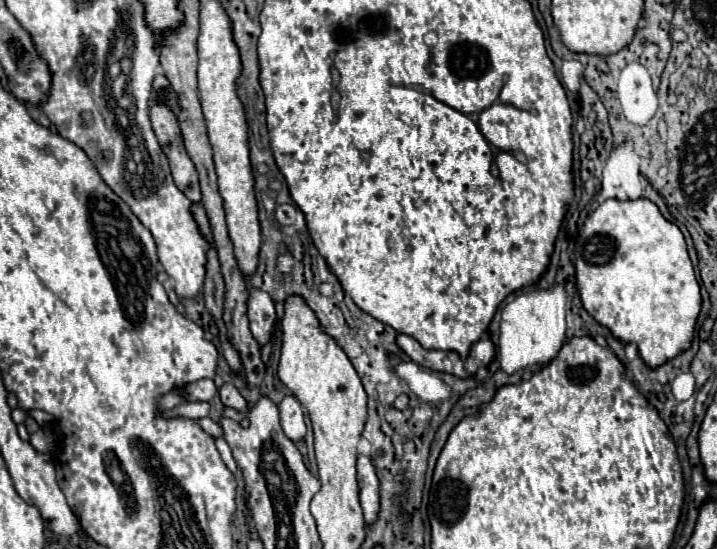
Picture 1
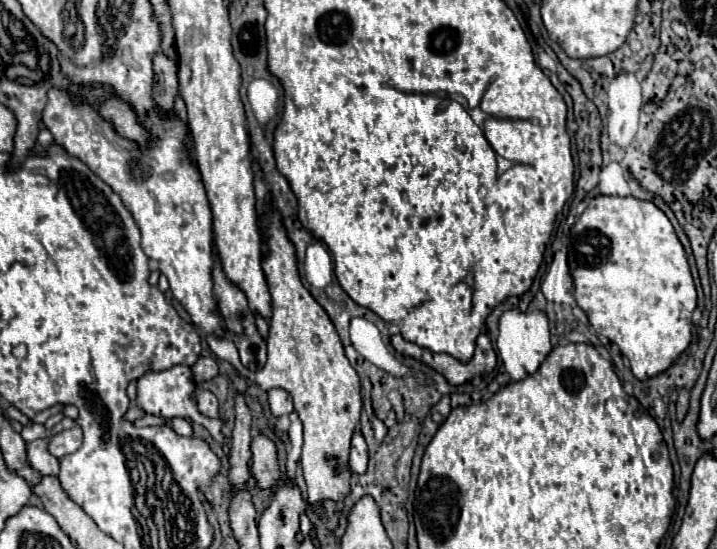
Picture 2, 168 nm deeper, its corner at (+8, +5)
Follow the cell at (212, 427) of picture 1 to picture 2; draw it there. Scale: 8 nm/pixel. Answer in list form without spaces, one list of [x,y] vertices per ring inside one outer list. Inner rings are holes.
[[[146,414],[143,419],[138,419],[134,421],[134,425],[137,427],[144,427],[144,426],[156,426],[156,425],[168,425],[170,419],[165,419],[161,416],[154,416],[151,414]]]

